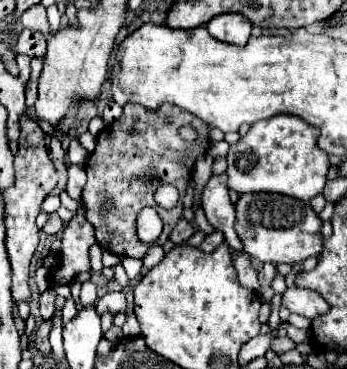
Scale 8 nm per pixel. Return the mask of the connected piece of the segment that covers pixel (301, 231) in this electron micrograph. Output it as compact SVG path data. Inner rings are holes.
M249 193L241 195L237 205L235 231L243 241L245 253L263 263L301 263L307 257L319 255L323 251L321 219L313 207L305 201L279 195L279 193ZM317 231L317 233L307 233Z

